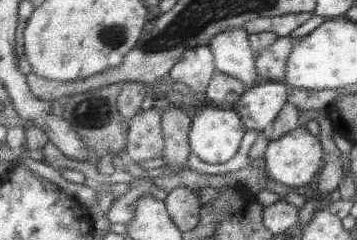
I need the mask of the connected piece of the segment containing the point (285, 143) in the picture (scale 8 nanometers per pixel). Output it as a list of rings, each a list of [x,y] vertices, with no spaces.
[[[304,124],[289,131],[280,139],[270,141],[264,154],[264,161],[265,171],[269,178],[289,187],[308,185],[313,177],[318,176],[325,163],[322,143],[318,137],[311,135]]]

